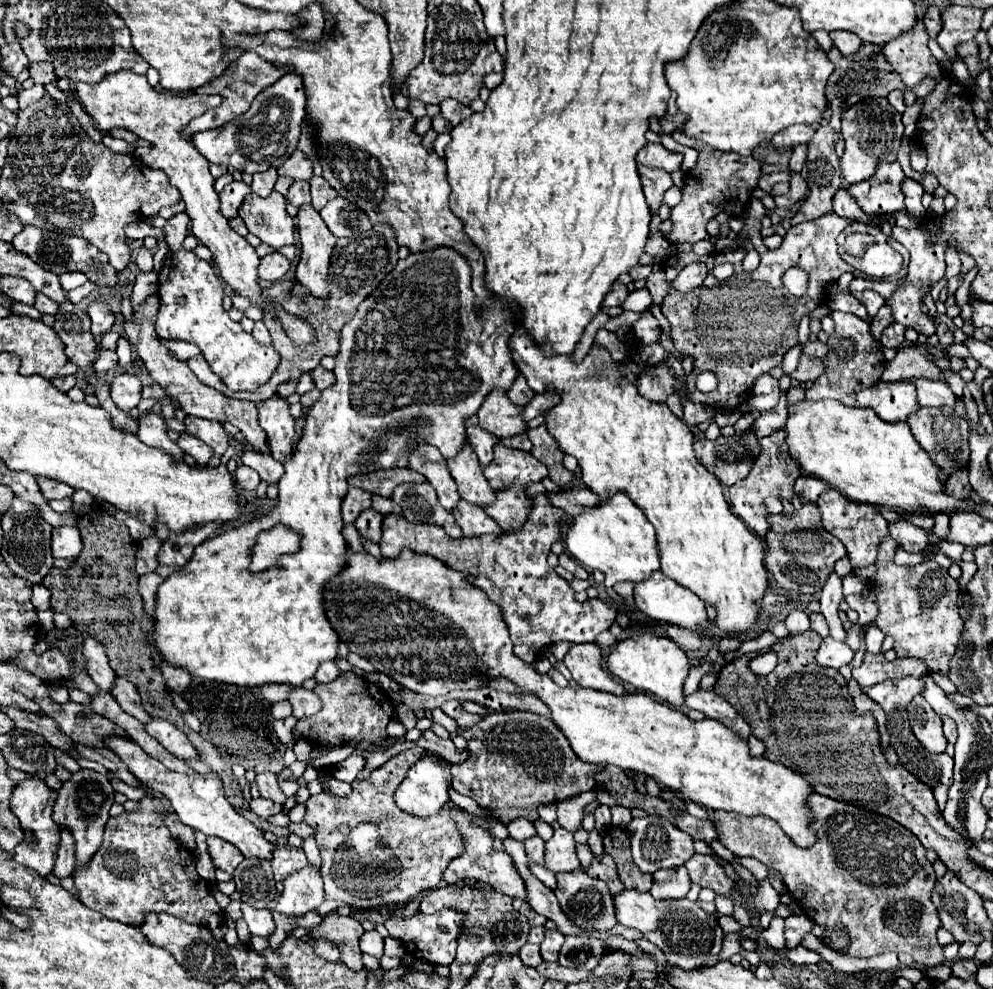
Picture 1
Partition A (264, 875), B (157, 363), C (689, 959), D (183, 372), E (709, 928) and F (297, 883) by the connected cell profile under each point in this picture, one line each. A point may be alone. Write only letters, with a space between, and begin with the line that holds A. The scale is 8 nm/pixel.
A
B D
C E
F

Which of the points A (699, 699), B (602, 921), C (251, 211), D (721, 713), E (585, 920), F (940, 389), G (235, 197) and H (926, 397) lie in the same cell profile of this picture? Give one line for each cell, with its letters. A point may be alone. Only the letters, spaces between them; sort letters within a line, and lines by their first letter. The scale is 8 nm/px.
A D
B E
C
F H
G

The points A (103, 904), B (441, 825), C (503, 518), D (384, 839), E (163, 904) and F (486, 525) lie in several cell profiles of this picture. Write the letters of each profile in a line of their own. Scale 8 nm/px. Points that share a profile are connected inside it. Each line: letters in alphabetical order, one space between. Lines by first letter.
A E
B D
C
F

